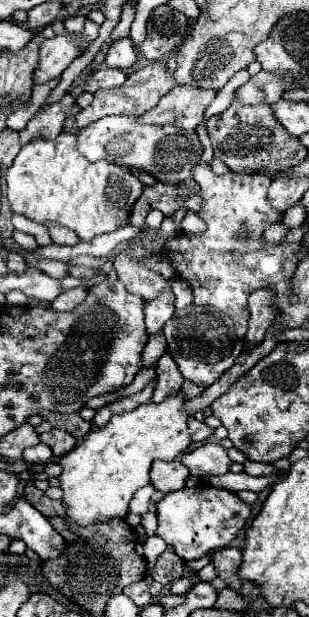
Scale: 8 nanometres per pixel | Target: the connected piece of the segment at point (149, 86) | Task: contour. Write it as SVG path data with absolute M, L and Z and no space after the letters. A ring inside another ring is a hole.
M153 61L147 67L131 73L121 87L97 91L93 103L87 109L81 109L75 117L75 121L79 127L87 127L105 115L143 115L149 109L153 109L159 103L159 99L165 93L169 93L175 85L177 85L177 81L173 77L173 71L167 67L167 63L165 61Z

